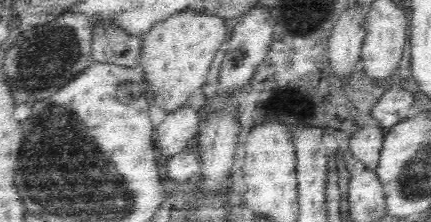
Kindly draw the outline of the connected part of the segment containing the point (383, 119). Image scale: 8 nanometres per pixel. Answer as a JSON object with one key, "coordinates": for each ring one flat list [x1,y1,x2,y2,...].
{"coordinates":[[400,85,399,91,388,90,372,104,370,109,371,118,381,130,387,134,397,123,411,117,415,96,405,90,405,85]]}

